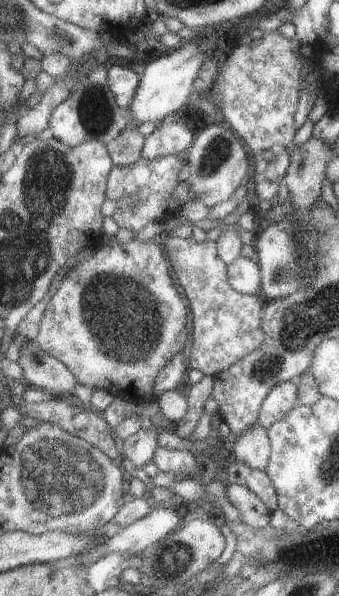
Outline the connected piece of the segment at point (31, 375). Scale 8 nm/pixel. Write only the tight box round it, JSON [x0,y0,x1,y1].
[17,341,78,397]

